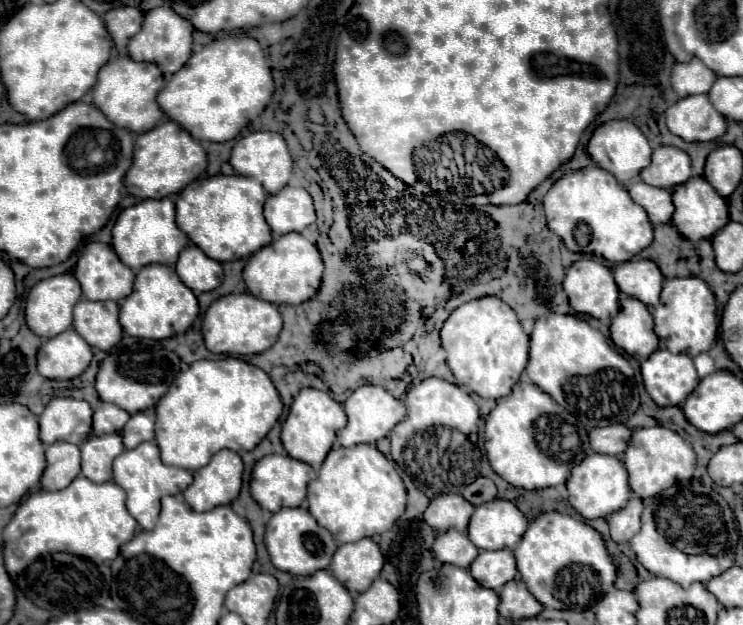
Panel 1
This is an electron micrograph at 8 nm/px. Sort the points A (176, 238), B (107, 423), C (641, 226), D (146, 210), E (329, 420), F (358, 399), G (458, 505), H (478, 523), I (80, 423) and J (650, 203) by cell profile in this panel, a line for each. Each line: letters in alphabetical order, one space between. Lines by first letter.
A D
B
C
E
F
G
H
I
J

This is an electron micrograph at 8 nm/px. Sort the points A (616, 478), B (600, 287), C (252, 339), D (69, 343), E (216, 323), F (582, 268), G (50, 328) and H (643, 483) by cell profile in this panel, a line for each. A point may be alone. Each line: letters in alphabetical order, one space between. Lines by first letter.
A
B F
C E
D
G
H

